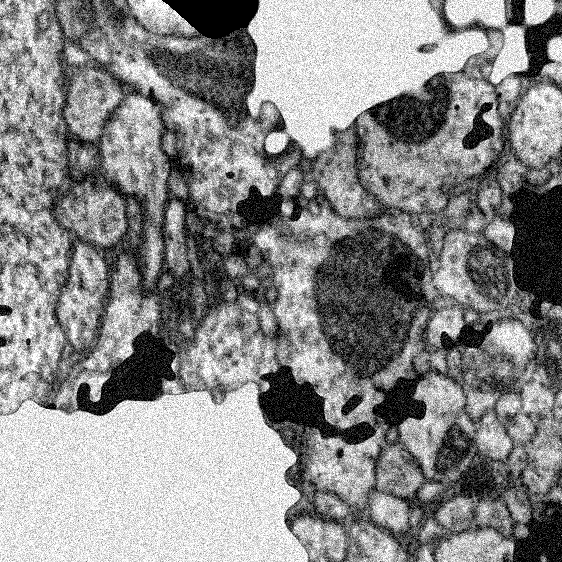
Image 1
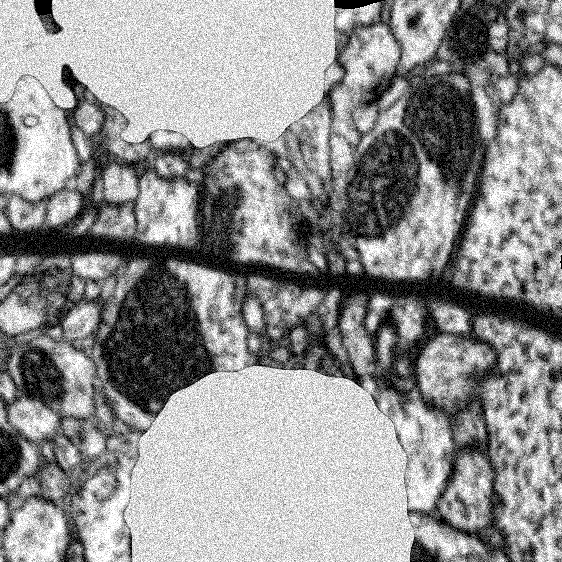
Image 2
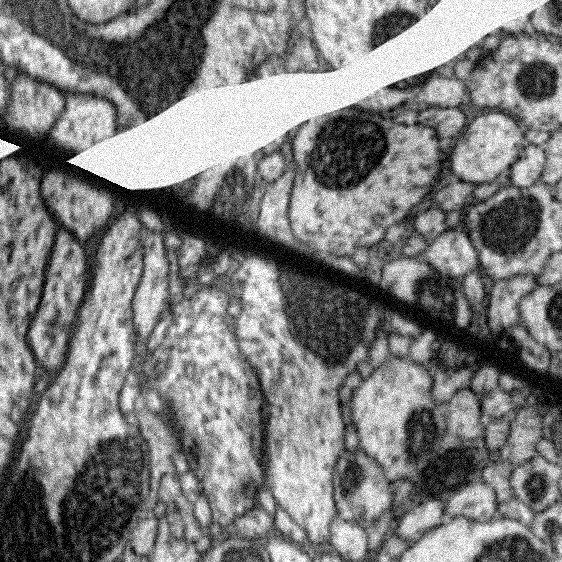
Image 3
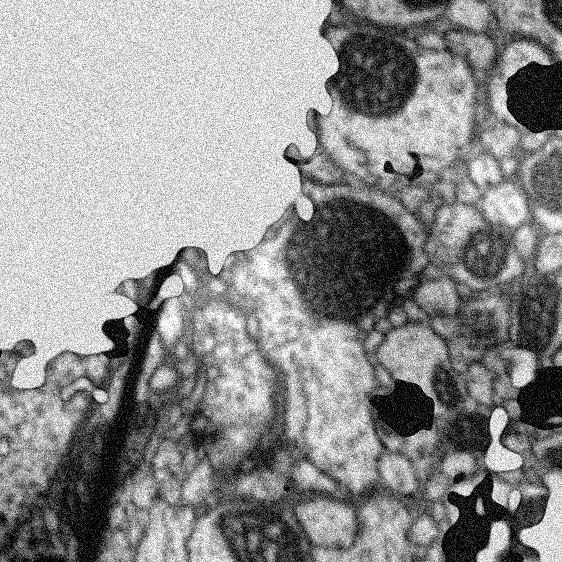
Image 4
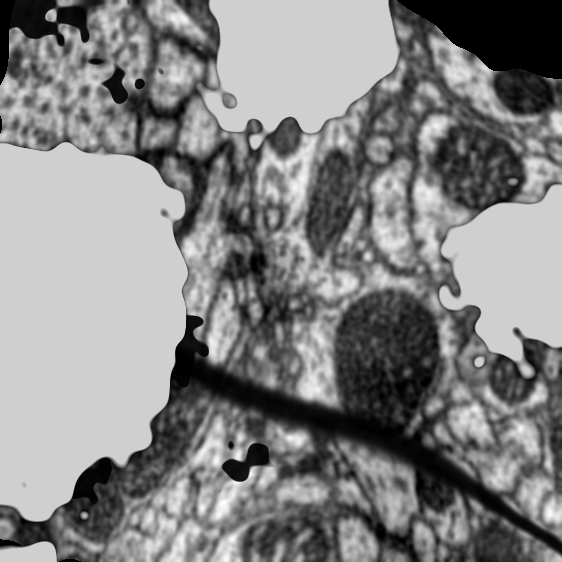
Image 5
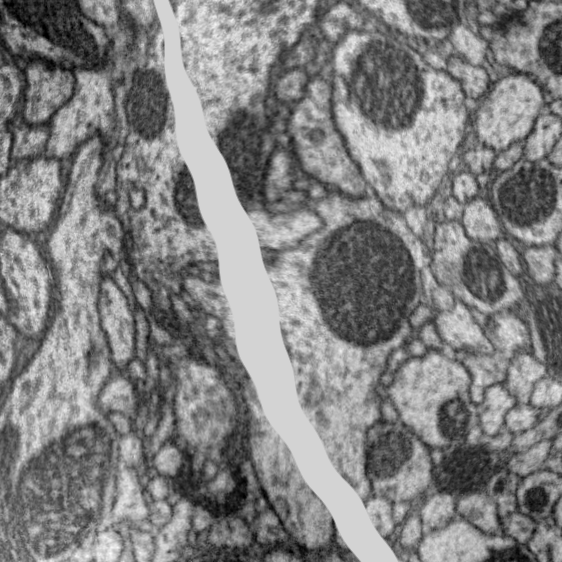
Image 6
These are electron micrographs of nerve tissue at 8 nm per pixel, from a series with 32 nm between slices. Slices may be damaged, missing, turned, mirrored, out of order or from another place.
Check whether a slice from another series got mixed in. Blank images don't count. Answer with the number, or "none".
none

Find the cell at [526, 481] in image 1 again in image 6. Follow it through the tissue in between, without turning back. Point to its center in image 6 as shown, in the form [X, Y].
[530, 461]

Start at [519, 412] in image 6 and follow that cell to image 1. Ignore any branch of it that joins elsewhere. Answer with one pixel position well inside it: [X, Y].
[522, 428]

